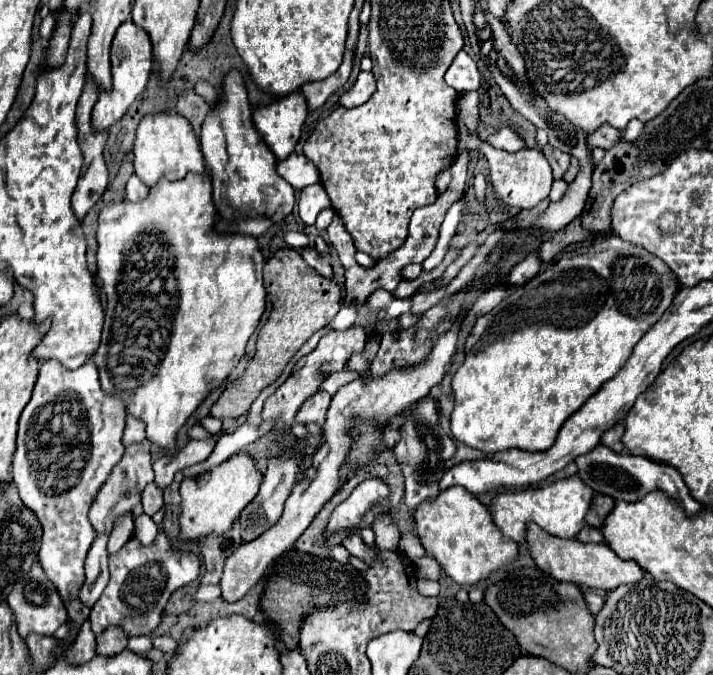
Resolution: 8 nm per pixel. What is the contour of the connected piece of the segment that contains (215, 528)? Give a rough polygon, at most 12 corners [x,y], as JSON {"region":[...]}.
{"region":[[247,453],[183,479],[179,539],[225,535],[257,495]]}

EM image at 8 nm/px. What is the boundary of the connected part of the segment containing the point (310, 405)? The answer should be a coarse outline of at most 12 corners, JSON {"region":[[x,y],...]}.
{"region":[[315,393],[301,405],[295,421],[323,425],[329,393]]}

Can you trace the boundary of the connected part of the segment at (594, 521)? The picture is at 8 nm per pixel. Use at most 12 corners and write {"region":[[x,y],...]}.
{"region":[[595,495],[587,525],[603,527],[613,511],[611,497]]}

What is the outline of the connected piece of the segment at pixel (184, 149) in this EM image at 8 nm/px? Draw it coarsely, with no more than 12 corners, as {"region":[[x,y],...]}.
{"region":[[147,115],[135,137],[135,175],[151,189],[205,173],[181,115]]}

